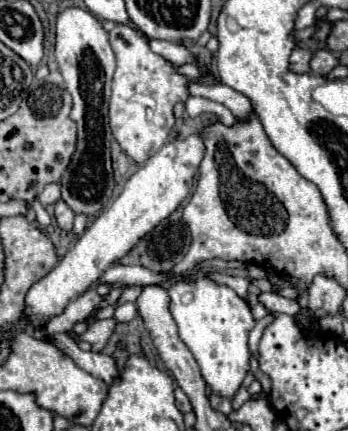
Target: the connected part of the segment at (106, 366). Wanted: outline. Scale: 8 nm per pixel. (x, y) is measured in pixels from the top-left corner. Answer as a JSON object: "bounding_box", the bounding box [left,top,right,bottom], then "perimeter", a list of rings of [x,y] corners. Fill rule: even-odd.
{"bounding_box":[50,334,118,384],"perimeter":[[[56,334],[50,340],[56,346],[60,346],[88,374],[104,380],[106,384],[112,384],[112,380],[116,378],[118,368],[116,368],[116,362],[110,356],[106,356],[102,352],[82,352],[78,348],[78,344],[70,336],[66,336],[66,334]]]}

